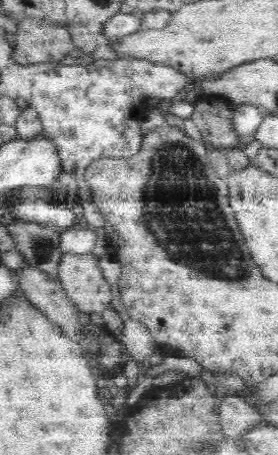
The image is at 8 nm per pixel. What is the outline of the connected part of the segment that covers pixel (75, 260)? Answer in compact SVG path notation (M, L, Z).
M92 253L88 255L64 254L57 271L57 280L64 287L70 300L83 312L101 314L112 306L114 297L110 293L110 285L103 277L103 272L98 266L99 257Z

